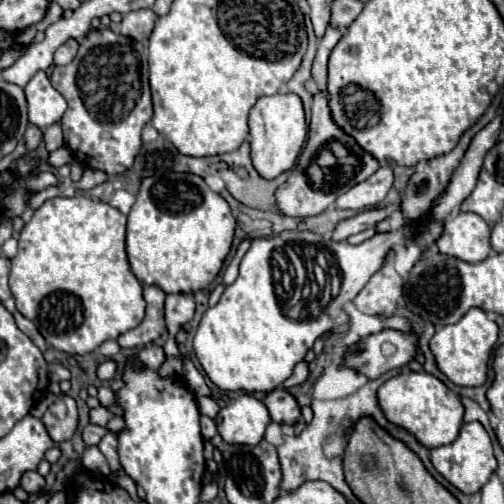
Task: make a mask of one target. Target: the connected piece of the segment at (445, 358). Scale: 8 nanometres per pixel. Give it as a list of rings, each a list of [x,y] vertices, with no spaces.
[[[480,309],[468,311],[458,323],[446,325],[434,333],[430,339],[430,351],[434,355],[436,367],[460,387],[476,387],[486,381],[490,351],[498,339],[498,325]]]

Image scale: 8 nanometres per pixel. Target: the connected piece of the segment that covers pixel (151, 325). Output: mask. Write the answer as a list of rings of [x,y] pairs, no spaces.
[[[144,285],[144,301],[146,301],[146,315],[136,329],[126,331],[118,337],[120,347],[144,347],[156,341],[166,325],[164,325],[164,299],[166,293],[154,285]]]

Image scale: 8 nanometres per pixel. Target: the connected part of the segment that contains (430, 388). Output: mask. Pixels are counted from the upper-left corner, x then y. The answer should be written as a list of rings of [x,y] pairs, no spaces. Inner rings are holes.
[[[402,371],[400,375],[384,383],[376,397],[380,409],[384,411],[384,417],[402,429],[408,429],[418,439],[418,443],[422,443],[428,449],[450,445],[458,437],[464,415],[460,397],[430,373]]]

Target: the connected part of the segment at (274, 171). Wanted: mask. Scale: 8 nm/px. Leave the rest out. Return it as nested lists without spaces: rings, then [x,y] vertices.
[[[276,93],[270,97],[260,97],[250,111],[250,149],[252,149],[252,165],[258,175],[264,179],[276,179],[284,171],[290,171],[304,147],[306,139],[306,119],[302,101],[294,93]]]

